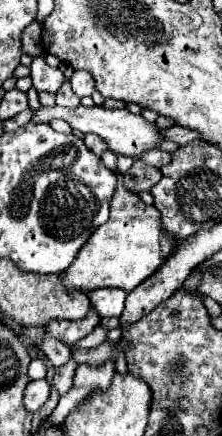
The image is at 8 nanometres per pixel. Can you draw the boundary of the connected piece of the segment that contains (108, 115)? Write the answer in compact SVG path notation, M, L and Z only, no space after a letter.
M41 107L39 111L35 111L33 121L35 123L49 123L51 119L65 119L73 129L79 129L81 133L95 133L99 135L107 147L117 153L117 155L125 155L125 157L133 157L139 159L145 151L153 149L157 143L163 141L163 131L155 125L145 121L141 115L133 115L127 109L105 109L105 107L79 107L79 109L63 109L63 107Z

